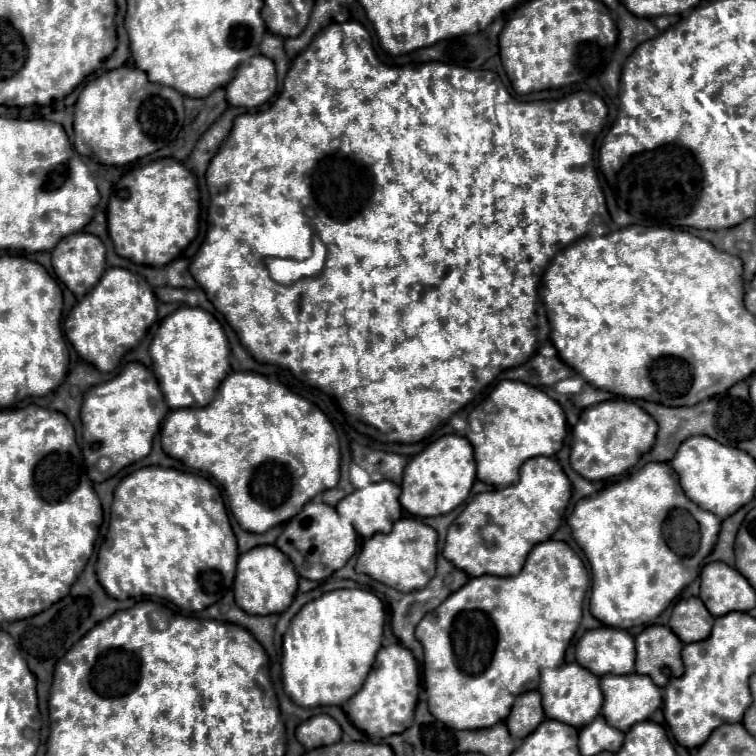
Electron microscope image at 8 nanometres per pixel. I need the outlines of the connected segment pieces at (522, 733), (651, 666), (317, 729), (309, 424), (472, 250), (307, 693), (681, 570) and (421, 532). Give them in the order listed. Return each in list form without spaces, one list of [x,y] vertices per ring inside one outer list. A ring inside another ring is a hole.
[[[537,690],[533,692],[525,692],[525,694],[519,694],[515,698],[515,704],[513,704],[513,710],[511,714],[507,716],[505,724],[511,732],[511,736],[515,738],[525,738],[529,736],[541,722],[545,720],[545,714],[543,714],[543,708],[541,708],[541,696]]]
[[[647,626],[637,638],[635,672],[651,676],[657,686],[667,686],[671,678],[683,676],[681,648],[683,644],[667,626]]]
[[[319,714],[309,718],[297,728],[297,740],[305,746],[305,750],[315,750],[315,748],[339,742],[341,728],[331,716]]]
[[[231,372],[207,408],[171,410],[161,428],[161,444],[167,456],[207,472],[223,486],[233,518],[247,532],[267,532],[291,520],[303,504],[339,482],[339,440],[329,418],[313,402],[255,372]]]
[[[335,22],[325,26],[293,60],[283,92],[271,108],[235,118],[229,138],[207,168],[207,186],[211,194],[209,228],[191,262],[191,276],[257,362],[283,366],[301,382],[305,380],[305,384],[333,396],[345,410],[347,422],[359,434],[383,444],[415,444],[429,438],[437,426],[445,424],[455,412],[467,406],[479,390],[489,386],[505,370],[499,366],[521,366],[549,342],[549,322],[537,296],[541,274],[559,246],[569,246],[607,220],[605,196],[593,166],[593,140],[604,127],[608,108],[593,92],[575,92],[563,100],[519,102],[491,70],[469,70],[443,62],[391,68],[377,58],[365,38],[369,38],[369,32],[359,22]],[[311,232],[319,232],[327,244],[325,270],[315,278],[303,278],[291,286],[275,284],[269,278],[263,258],[281,256],[305,260],[311,254]]]
[[[361,588],[338,589],[305,604],[283,636],[285,694],[303,708],[341,706],[363,686],[381,648],[385,606]]]
[[[649,462],[629,478],[613,482],[593,496],[581,498],[567,518],[567,524],[591,564],[591,614],[605,626],[623,630],[651,624],[681,590],[699,576],[701,564],[713,550],[721,528],[721,520],[715,514],[687,500],[675,470],[663,462]]]
[[[401,518],[393,524],[393,530],[389,534],[375,534],[364,540],[355,570],[399,592],[413,592],[425,588],[427,582],[435,576],[435,560],[437,532],[415,518]]]

